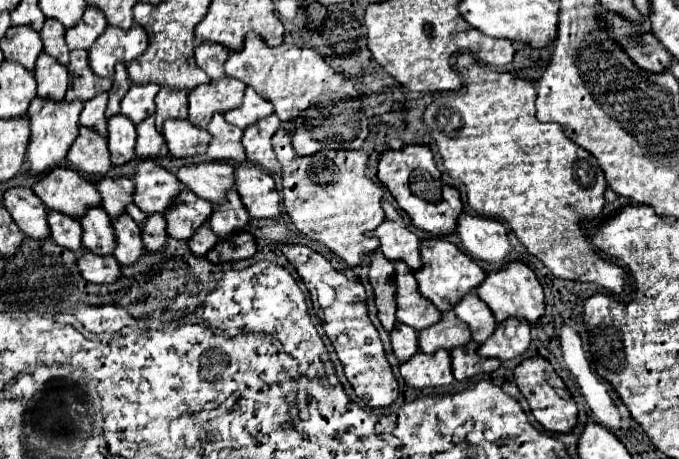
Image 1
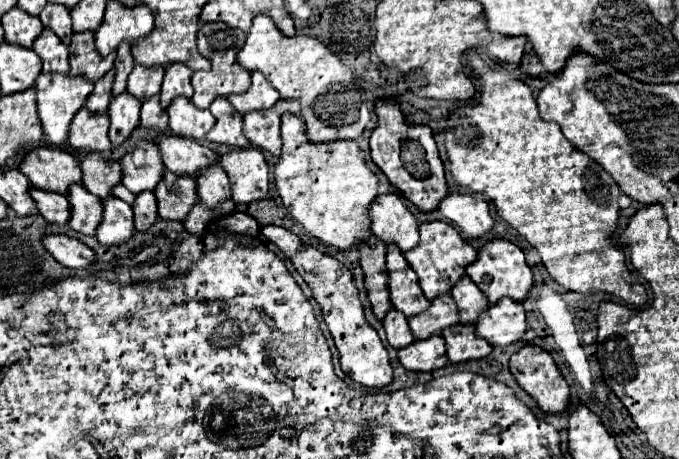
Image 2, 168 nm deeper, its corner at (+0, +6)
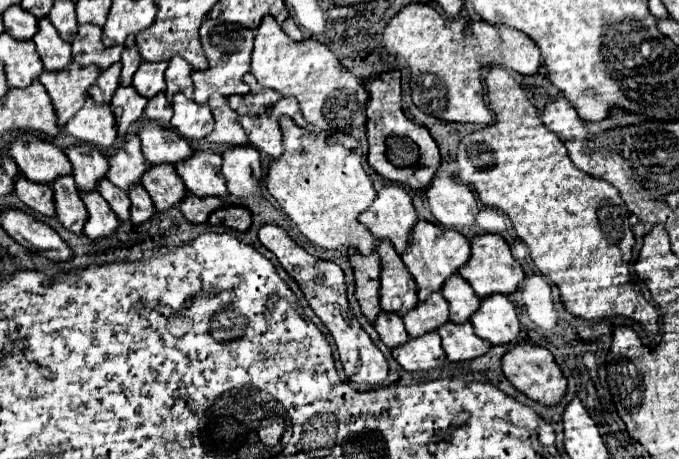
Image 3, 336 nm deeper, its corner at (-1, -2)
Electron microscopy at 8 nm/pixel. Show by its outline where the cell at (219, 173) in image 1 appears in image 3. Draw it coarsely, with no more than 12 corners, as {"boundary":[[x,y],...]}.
{"boundary":[[144,124],[142,152],[152,166],[192,158],[190,144],[172,128]]}

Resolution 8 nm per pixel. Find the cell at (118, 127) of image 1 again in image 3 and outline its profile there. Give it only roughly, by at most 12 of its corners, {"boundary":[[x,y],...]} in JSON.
{"boundary":[[120,86],[110,102],[118,138],[142,116],[148,100]]}

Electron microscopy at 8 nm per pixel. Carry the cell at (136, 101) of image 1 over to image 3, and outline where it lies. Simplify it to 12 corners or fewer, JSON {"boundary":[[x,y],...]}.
{"boundary":[[142,62],[132,80],[140,96],[166,90],[166,62]]}

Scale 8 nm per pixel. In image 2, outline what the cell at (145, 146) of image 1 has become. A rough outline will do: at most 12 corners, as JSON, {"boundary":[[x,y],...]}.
{"boundary":[[159,96],[141,106],[141,126],[167,132],[169,120]]}

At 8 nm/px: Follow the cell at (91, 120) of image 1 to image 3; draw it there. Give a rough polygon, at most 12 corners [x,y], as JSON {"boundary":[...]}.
{"boundary":[[120,62],[106,68],[96,84],[110,104],[120,86]]}

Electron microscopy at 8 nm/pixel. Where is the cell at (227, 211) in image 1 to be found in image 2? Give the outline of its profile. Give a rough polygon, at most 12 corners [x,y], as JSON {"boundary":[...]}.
{"boundary":[[219,164],[199,172],[199,200],[207,206],[231,198]]}

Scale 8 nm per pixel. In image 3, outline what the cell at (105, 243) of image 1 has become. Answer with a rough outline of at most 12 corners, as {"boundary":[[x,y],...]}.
{"boundary":[[74,178],[52,188],[56,216],[74,234],[82,234],[88,212]]}

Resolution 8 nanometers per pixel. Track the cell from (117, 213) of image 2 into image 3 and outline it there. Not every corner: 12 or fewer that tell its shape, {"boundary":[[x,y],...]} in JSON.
{"boundary":[[82,194],[88,208],[84,234],[104,238],[120,230],[120,218],[100,196]]}

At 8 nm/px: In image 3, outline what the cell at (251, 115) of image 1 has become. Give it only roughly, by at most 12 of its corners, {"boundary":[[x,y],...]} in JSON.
{"boundary":[[248,72],[250,92],[230,96],[230,106],[240,114],[264,114],[282,98],[264,88]]}

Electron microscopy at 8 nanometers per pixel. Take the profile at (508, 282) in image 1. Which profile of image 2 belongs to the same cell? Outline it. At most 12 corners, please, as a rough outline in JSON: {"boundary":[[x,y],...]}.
{"boundary":[[503,238],[479,248],[467,276],[495,304],[523,302],[533,274]]}

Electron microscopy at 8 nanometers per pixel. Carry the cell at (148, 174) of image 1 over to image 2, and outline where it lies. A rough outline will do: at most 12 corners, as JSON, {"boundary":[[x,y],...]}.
{"boundary":[[141,140],[121,158],[123,186],[155,190],[163,162],[155,144]]}

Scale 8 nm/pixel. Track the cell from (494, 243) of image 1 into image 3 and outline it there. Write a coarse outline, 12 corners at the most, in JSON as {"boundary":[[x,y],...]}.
{"boundary":[[444,170],[426,190],[444,228],[476,224],[474,192]]}

